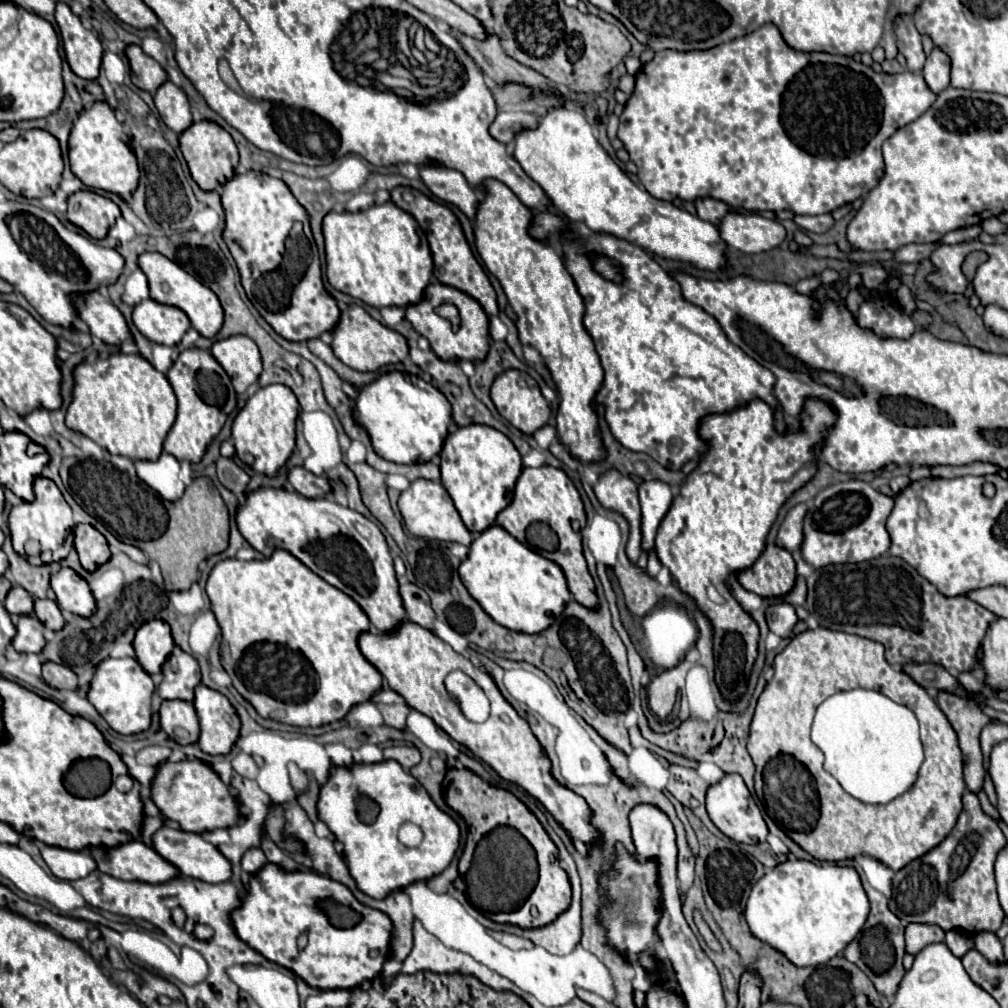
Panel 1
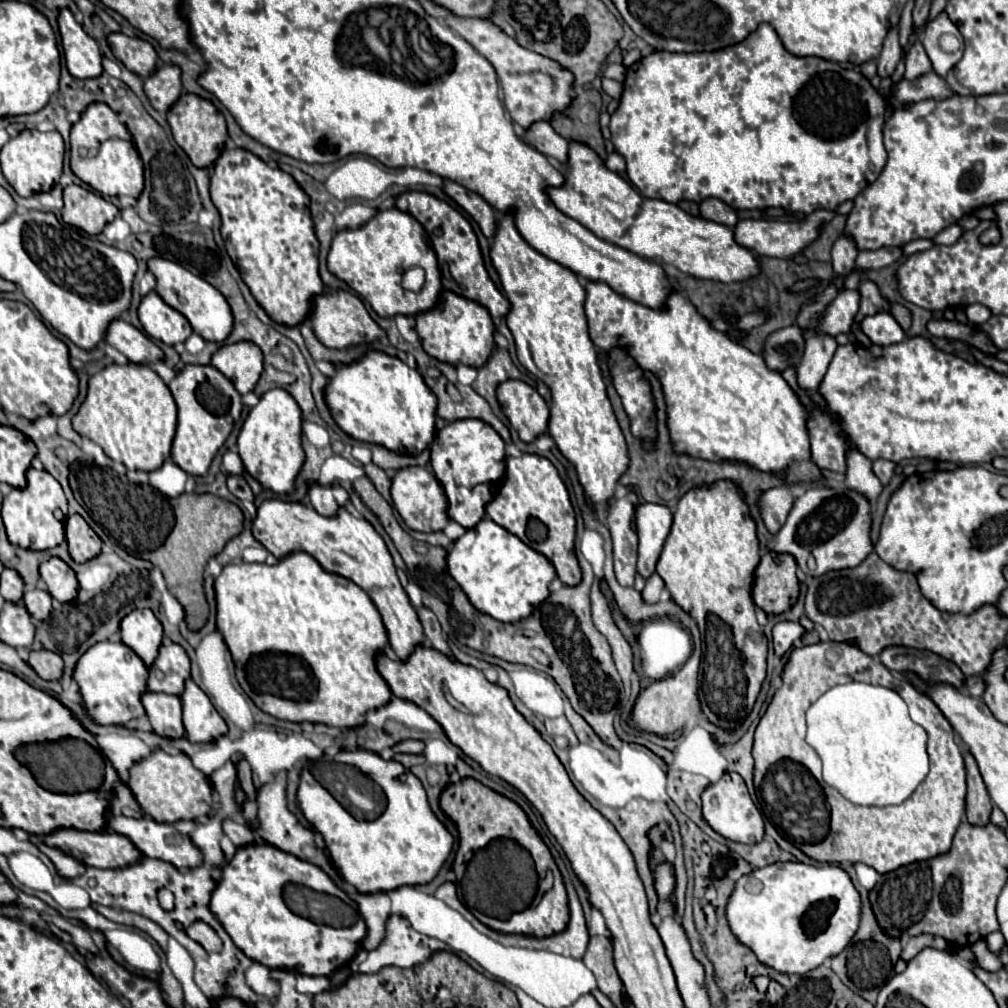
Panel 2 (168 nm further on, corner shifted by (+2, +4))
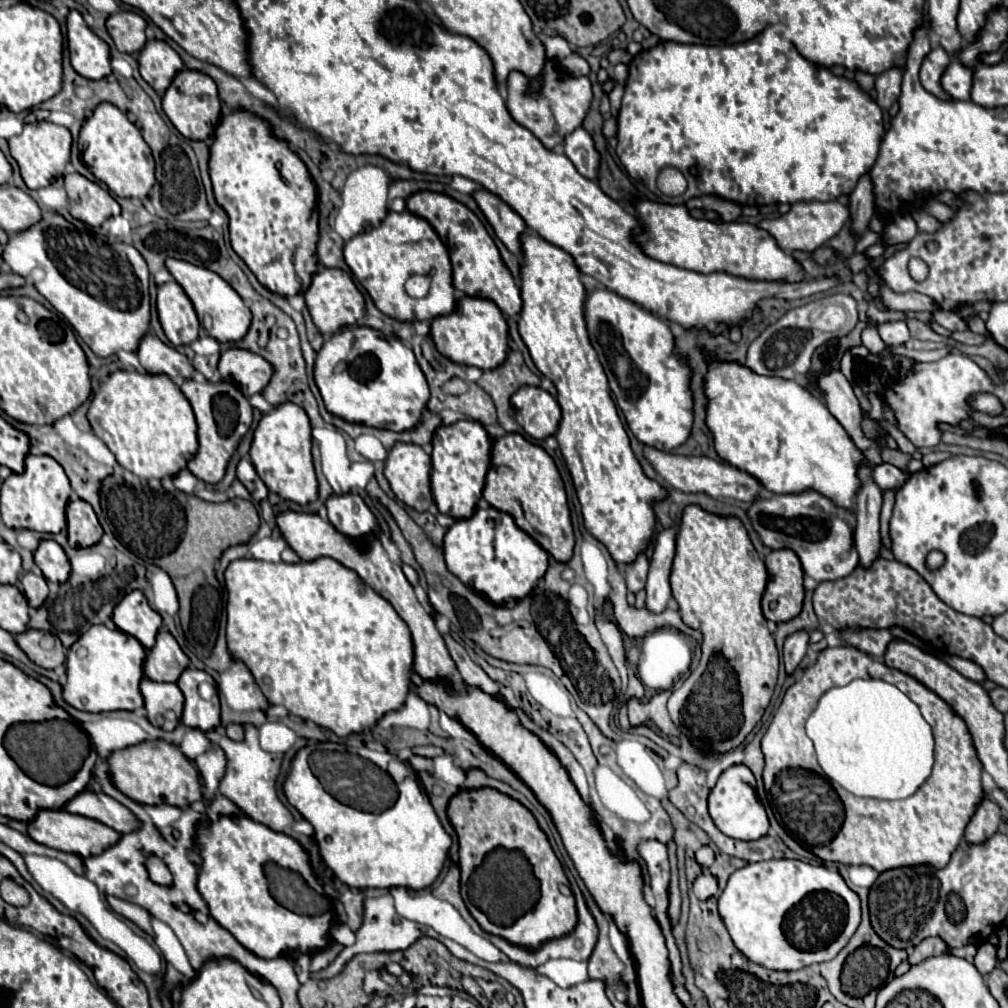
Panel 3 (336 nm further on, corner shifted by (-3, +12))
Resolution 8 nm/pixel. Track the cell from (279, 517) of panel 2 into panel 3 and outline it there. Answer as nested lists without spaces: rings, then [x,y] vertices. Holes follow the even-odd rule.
[[[283,512],[277,516],[277,524],[283,532],[283,538],[289,542],[289,546],[301,556],[301,560],[305,562],[313,562],[317,558],[333,558],[339,564],[343,564],[345,568],[353,570],[359,574],[359,578],[371,586],[379,596],[383,596],[393,608],[395,612],[401,616],[401,620],[409,626],[411,636],[413,636],[413,644],[415,644],[415,672],[429,682],[441,682],[453,680],[455,674],[455,662],[449,656],[449,650],[445,646],[443,636],[439,634],[439,630],[435,628],[433,616],[419,604],[413,586],[407,582],[405,574],[401,572],[401,566],[391,562],[387,552],[383,550],[379,540],[373,540],[369,544],[367,550],[361,550],[353,540],[345,538],[343,534],[339,534],[329,522],[321,520],[319,514],[299,514],[299,512]]]

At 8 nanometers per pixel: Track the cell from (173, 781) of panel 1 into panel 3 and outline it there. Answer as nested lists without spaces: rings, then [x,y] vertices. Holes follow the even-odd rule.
[[[147,740],[111,752],[107,762],[109,762],[111,782],[125,796],[129,796],[139,804],[171,804],[171,806],[187,808],[191,802],[201,800],[197,768],[173,744],[167,744],[163,740]]]

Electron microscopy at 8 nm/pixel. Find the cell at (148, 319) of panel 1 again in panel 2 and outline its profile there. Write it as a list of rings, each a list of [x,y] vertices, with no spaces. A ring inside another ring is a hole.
[[[150,292],[142,298],[138,318],[150,338],[162,340],[168,346],[184,342],[192,334],[190,322],[178,310],[168,306],[156,292]]]

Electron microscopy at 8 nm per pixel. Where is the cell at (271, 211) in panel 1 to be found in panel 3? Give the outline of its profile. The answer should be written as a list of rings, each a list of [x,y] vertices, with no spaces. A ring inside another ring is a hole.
[[[239,108],[231,114],[223,114],[215,126],[215,134],[209,144],[209,176],[213,182],[215,200],[229,216],[233,250],[241,256],[257,280],[271,292],[281,296],[301,294],[319,268],[315,256],[319,240],[317,188],[303,160],[289,148],[285,140],[273,134],[267,120]]]

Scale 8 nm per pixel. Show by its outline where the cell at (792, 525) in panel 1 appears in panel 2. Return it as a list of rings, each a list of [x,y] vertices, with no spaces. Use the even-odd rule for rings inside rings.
[[[778,486],[768,490],[762,496],[762,518],[766,528],[770,530],[770,534],[776,534],[778,528],[782,528],[782,524],[786,522],[786,516],[790,514],[790,508],[794,506],[794,496],[790,492],[790,488],[786,486]]]

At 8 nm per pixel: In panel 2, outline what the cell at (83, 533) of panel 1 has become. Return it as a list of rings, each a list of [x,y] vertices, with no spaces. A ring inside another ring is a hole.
[[[78,514],[66,518],[66,540],[70,546],[70,556],[78,564],[84,564],[100,554],[102,540]]]

